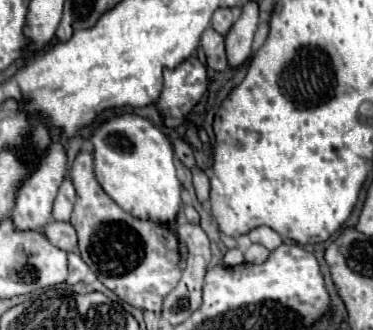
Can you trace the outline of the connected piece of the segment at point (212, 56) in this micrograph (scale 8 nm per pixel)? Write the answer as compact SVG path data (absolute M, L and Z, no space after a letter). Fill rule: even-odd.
M207 28L203 32L203 38L201 38L201 48L205 52L205 58L207 58L207 66L211 70L227 70L229 68L229 62L227 62L227 56L225 56L225 36L223 34L215 34L213 28Z

